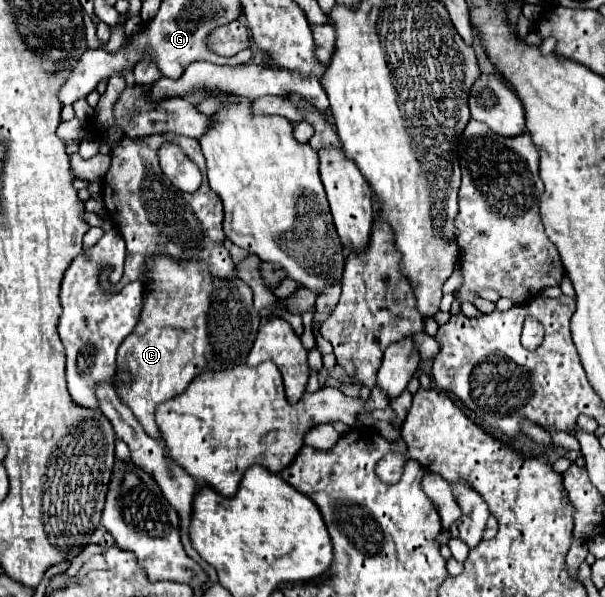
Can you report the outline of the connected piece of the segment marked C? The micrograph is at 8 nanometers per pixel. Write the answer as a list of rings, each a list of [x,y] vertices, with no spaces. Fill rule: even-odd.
[[[157,255],[153,259],[149,259],[145,263],[147,269],[147,287],[145,287],[145,297],[143,297],[143,307],[141,307],[141,315],[139,321],[133,329],[133,333],[129,333],[129,337],[125,337],[125,341],[121,343],[121,349],[117,351],[117,367],[119,369],[129,369],[129,373],[133,375],[131,383],[121,383],[115,381],[115,389],[121,397],[121,401],[125,401],[125,405],[129,405],[129,409],[133,409],[135,417],[139,419],[139,423],[143,425],[145,433],[149,433],[151,437],[159,439],[159,427],[155,423],[155,407],[175,395],[181,395],[185,391],[185,387],[201,373],[205,371],[221,371],[221,369],[231,369],[235,367],[235,361],[241,363],[245,355],[249,355],[253,341],[257,337],[259,325],[261,325],[261,317],[257,313],[257,309],[253,307],[253,291],[247,283],[243,283],[237,273],[231,279],[219,279],[213,277],[209,273],[209,265],[205,261],[197,261],[197,259],[189,259],[189,261],[179,261],[167,255]]]

